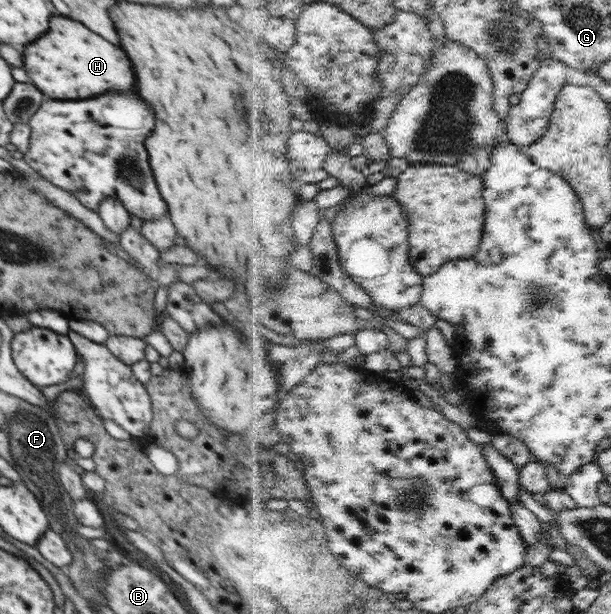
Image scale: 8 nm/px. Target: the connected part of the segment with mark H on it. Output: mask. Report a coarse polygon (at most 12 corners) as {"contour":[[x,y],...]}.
{"contour":[[64,16],[26,46],[32,84],[56,100],[134,84],[118,46]]}

